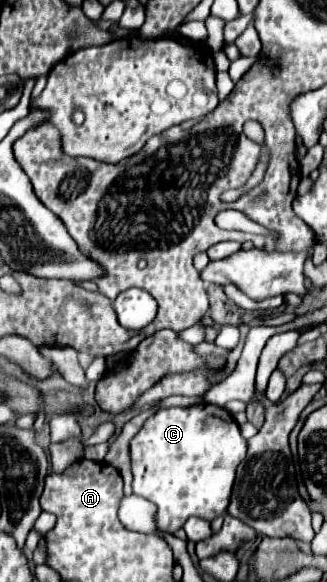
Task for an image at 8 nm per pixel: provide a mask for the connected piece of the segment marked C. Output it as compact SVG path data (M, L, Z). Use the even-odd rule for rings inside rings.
M197 404L189 408L167 408L151 416L137 436L131 440L131 468L133 468L133 494L157 504L157 526L165 532L177 532L189 516L207 522L223 516L229 506L235 470L245 460L247 442L239 432L233 416L213 404Z

